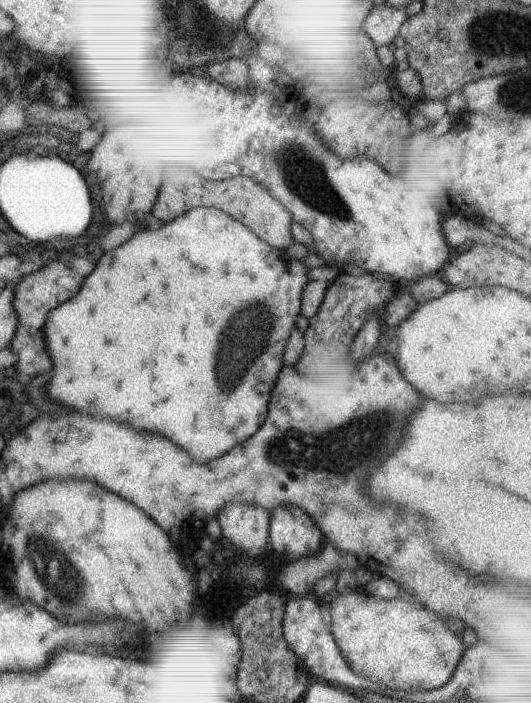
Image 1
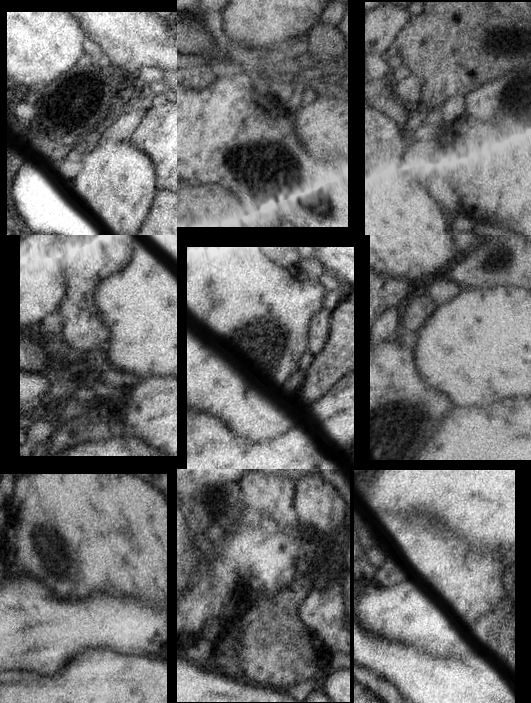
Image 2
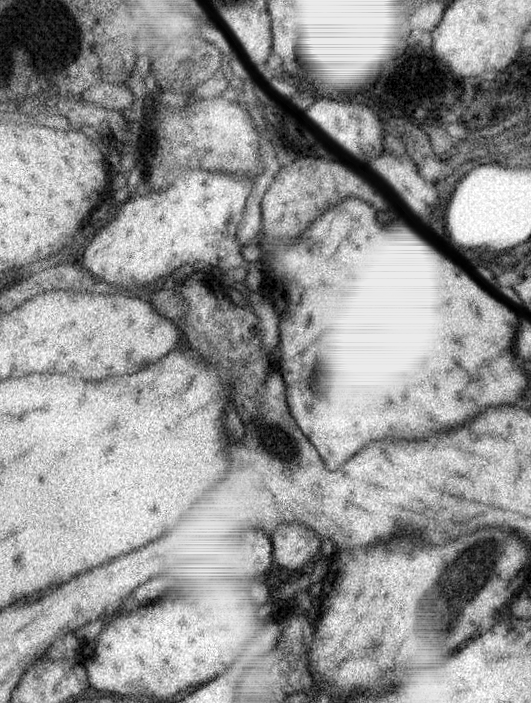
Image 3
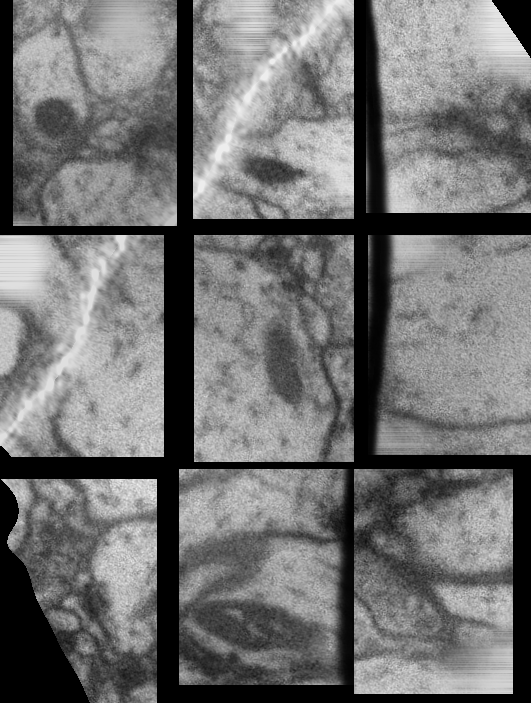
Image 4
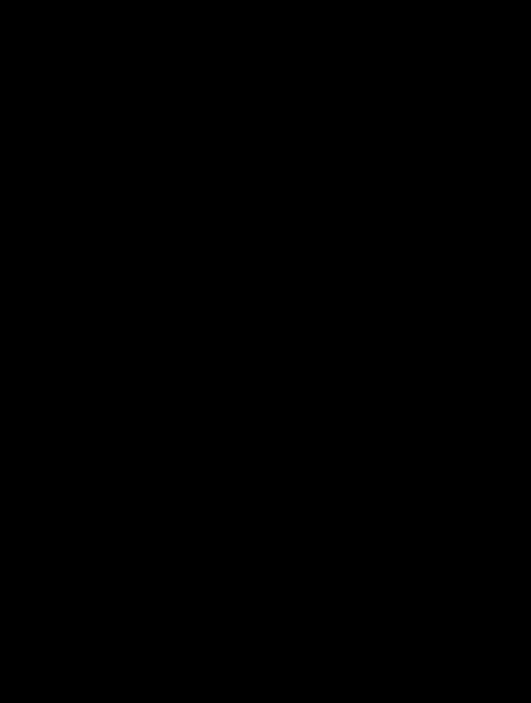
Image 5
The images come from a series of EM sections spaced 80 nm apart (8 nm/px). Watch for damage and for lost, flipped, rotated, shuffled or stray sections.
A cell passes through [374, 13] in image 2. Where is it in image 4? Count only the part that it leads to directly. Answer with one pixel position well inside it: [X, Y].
[224, 9]

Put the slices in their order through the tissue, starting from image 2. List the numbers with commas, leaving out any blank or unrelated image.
2, 1, 4, 3

